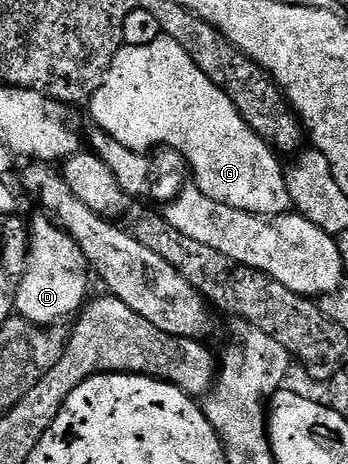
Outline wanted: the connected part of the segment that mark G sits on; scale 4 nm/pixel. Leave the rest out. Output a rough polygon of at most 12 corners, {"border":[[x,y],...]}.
{"border":[[174,40],[119,47],[89,99],[205,196],[292,209],[276,151]]}

